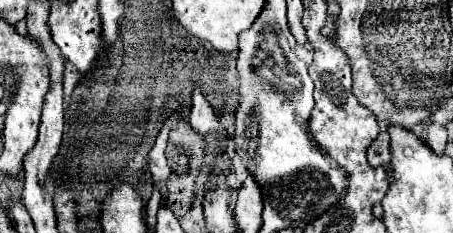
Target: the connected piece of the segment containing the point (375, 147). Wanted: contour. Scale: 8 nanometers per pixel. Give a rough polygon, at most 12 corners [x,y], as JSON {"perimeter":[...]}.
{"perimeter":[[380,130],[368,148],[368,164],[386,166],[388,132]]}

